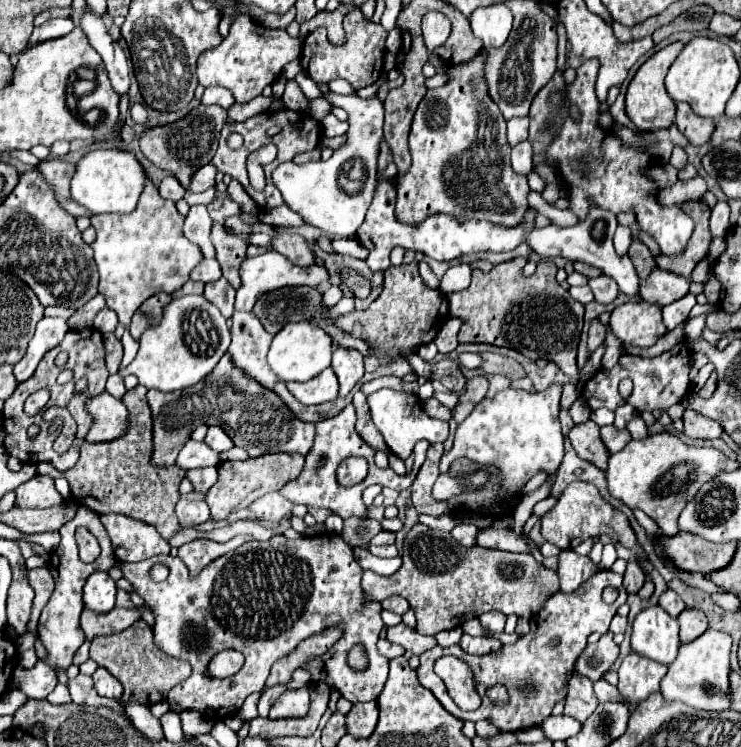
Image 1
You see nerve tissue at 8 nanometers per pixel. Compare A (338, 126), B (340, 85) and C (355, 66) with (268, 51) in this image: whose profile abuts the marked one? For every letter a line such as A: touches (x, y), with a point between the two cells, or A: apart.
A: apart
B: apart
C: touches (301, 48)

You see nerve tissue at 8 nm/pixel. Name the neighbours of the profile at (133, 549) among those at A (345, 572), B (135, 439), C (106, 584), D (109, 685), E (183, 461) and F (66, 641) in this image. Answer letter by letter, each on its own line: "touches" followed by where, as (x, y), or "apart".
A: touches (144, 558)
B: touches (140, 521)
C: apart
D: apart
E: apart
F: touches (109, 538)

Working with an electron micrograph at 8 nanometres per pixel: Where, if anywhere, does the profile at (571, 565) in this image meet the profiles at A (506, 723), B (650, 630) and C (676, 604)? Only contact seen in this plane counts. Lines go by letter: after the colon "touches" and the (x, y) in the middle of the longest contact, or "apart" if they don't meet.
A: touches (581, 585)
B: apart
C: apart

